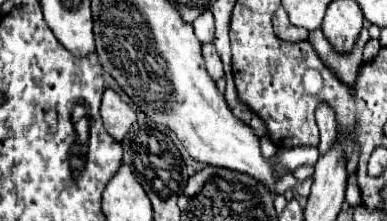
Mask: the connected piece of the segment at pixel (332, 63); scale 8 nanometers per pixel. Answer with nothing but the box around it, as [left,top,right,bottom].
[309,28,369,85]

